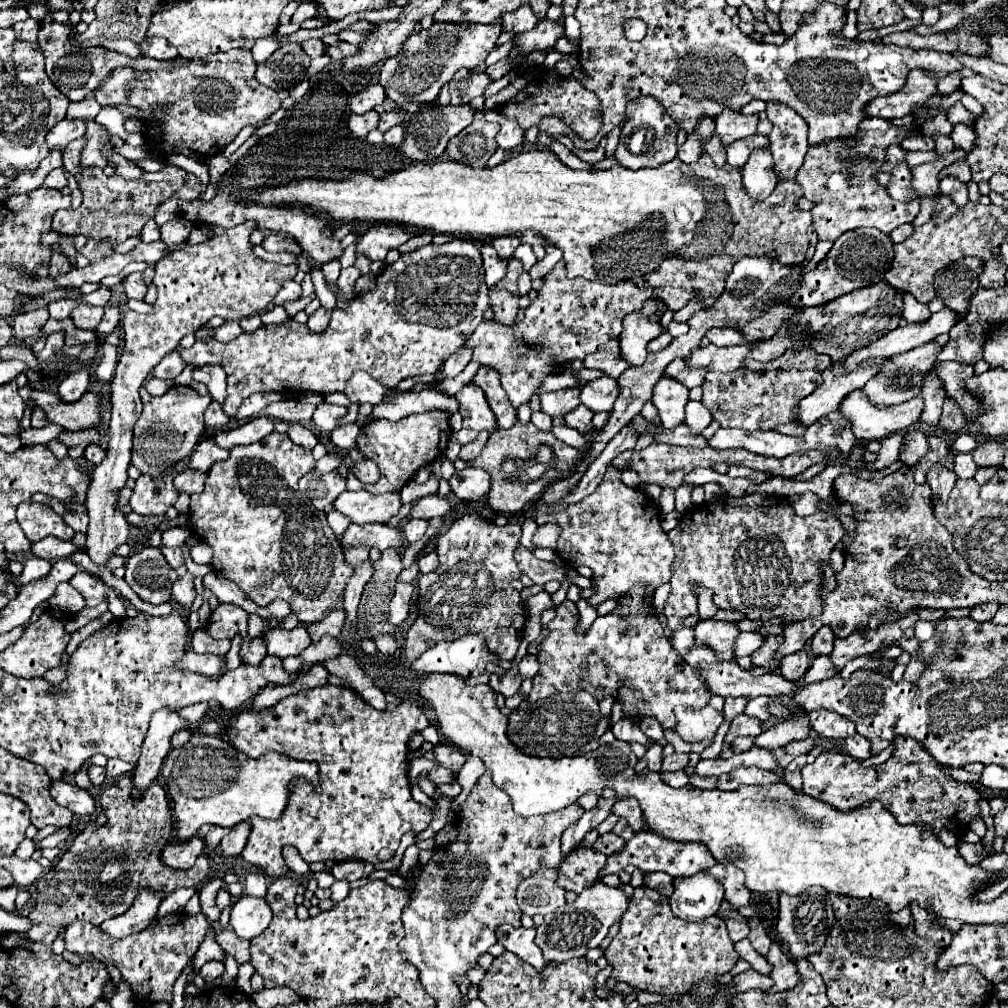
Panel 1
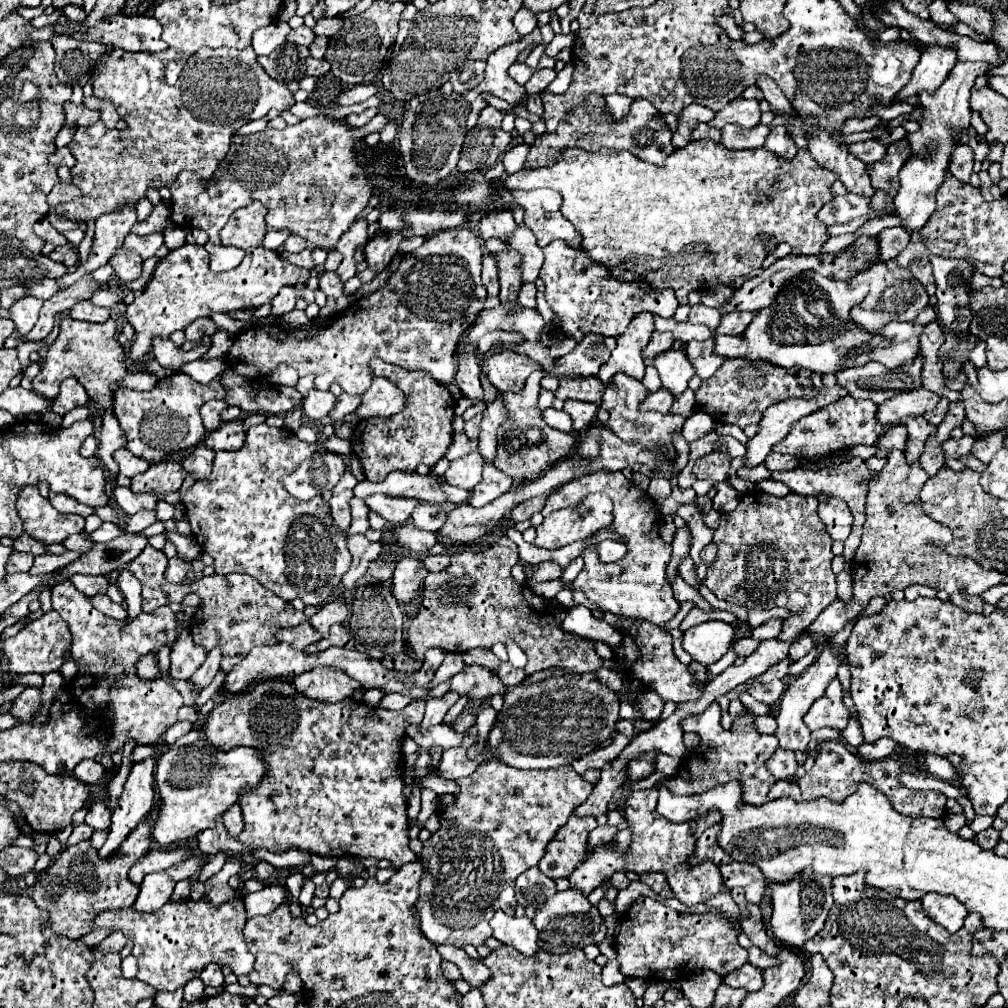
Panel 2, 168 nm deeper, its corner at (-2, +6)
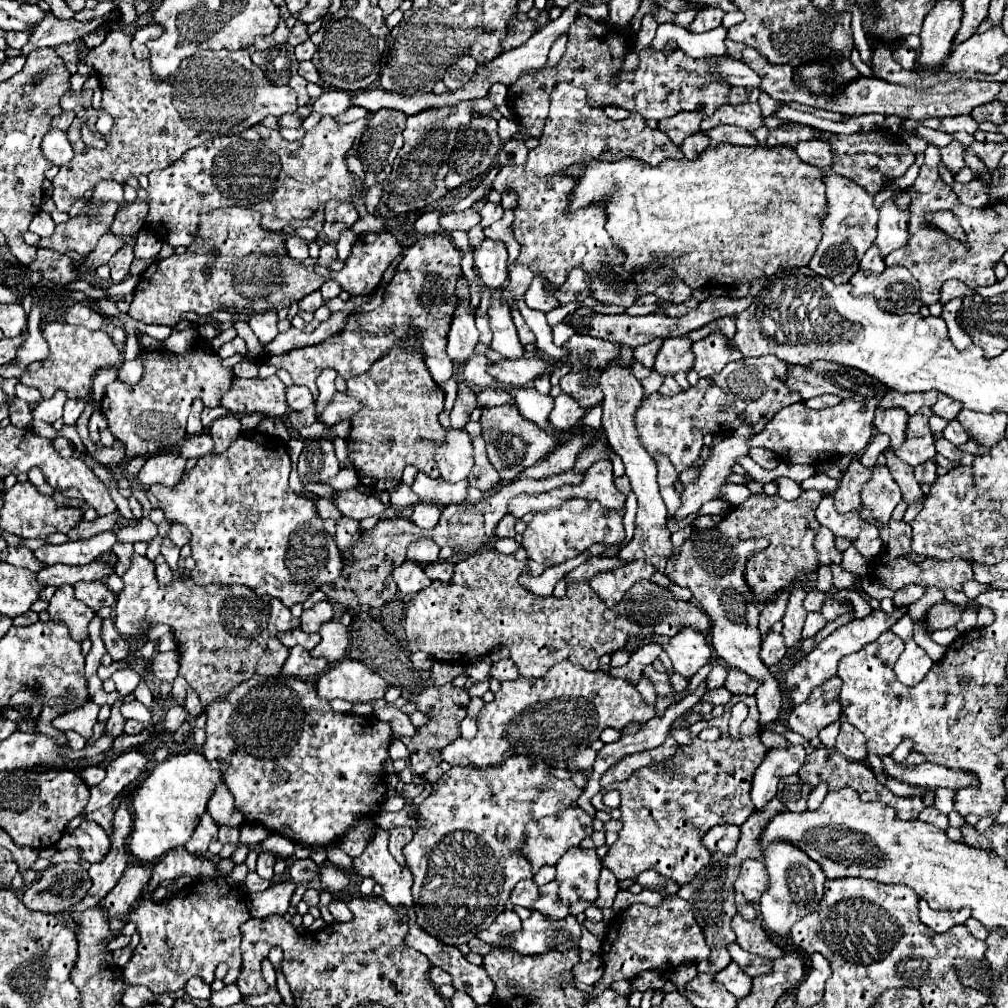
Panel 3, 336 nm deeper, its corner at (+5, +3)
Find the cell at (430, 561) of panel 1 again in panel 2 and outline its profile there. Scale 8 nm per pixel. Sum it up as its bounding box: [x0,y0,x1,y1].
[422,554,450,572]

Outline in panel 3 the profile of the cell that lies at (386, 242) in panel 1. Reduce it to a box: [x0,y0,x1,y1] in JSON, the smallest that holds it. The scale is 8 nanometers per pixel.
[441,209,481,231]

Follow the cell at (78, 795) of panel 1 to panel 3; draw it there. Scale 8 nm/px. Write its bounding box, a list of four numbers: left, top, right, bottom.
[61,821,109,863]

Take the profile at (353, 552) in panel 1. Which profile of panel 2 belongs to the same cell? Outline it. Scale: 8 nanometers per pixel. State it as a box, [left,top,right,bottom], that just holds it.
[346,498,370,536]

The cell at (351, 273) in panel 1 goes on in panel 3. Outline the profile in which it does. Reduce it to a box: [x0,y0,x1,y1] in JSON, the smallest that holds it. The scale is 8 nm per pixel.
[299,291,323,313]

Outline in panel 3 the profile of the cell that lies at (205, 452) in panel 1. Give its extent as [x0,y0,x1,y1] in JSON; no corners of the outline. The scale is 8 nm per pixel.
[209,415,241,453]

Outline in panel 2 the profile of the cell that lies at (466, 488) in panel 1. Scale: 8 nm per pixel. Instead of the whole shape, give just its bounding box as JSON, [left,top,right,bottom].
[444,452,482,490]

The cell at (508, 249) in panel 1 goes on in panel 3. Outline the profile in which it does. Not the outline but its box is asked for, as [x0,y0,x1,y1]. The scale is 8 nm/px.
[479,203,503,227]

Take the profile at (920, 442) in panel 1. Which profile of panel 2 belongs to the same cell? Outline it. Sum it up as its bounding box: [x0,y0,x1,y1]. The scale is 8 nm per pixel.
[876,424,908,458]

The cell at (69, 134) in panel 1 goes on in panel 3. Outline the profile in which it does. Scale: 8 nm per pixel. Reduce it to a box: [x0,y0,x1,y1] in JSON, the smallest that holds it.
[61,89,93,113]

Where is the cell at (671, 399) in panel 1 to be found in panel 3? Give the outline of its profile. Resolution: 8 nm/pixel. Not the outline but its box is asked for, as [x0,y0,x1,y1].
[655,337,693,375]

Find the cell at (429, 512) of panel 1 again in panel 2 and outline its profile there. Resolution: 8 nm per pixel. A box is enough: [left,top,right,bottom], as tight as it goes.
[366,494,418,526]

